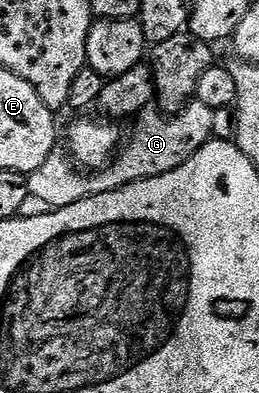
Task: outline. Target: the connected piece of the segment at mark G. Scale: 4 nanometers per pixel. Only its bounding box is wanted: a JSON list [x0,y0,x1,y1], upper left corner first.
[27,99,214,210]

